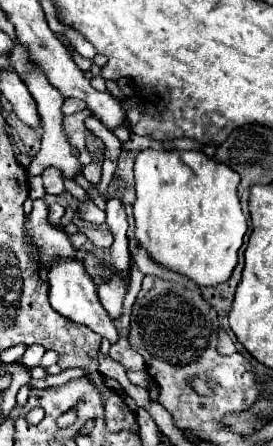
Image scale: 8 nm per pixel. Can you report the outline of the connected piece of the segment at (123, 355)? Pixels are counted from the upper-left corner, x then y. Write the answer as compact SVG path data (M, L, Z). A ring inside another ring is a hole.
M119 337L119 339L111 345L109 355L111 355L113 359L117 359L119 363L123 363L125 369L145 369L143 357L131 347L131 343L129 343L127 337Z

